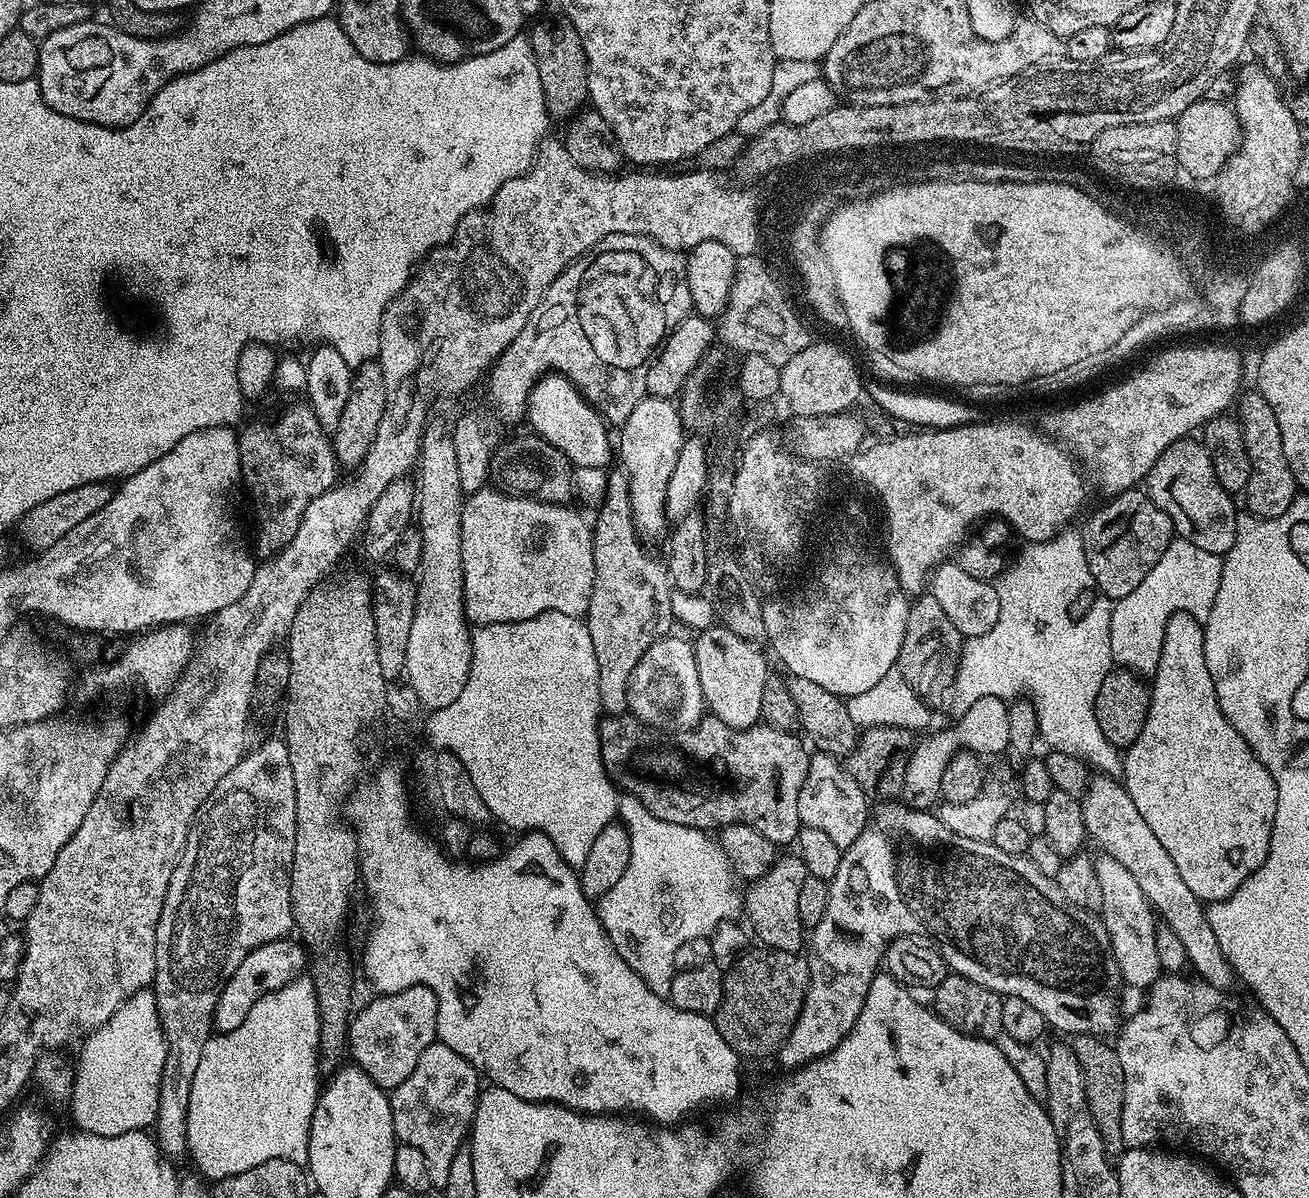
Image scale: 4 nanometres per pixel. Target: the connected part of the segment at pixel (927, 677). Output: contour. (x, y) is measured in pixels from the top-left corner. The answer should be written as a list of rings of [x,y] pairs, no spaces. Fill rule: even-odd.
[[[920,594],[908,605],[906,634],[898,650],[895,671],[925,702],[932,702],[935,696],[953,687],[960,658],[962,637],[959,630],[946,618],[946,613],[938,603],[938,598],[930,594]]]

